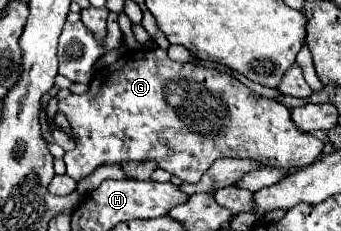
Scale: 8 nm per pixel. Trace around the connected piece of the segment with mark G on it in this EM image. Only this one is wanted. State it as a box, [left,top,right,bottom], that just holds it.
[59,47,323,183]

